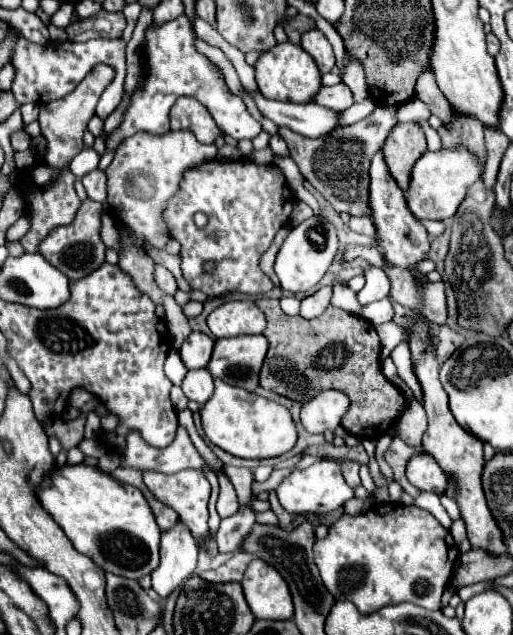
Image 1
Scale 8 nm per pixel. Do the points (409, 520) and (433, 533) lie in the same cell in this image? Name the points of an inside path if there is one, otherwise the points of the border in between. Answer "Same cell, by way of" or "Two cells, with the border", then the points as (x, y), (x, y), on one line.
Same cell, by way of (421, 529)

